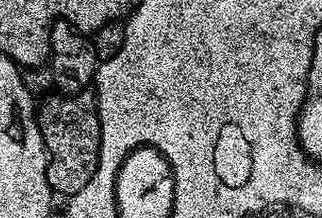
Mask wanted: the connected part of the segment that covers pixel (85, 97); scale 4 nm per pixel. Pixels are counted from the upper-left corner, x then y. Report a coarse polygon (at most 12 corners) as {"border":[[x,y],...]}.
{"border":[[97,95],[37,105],[51,193],[75,196],[102,153]]}

